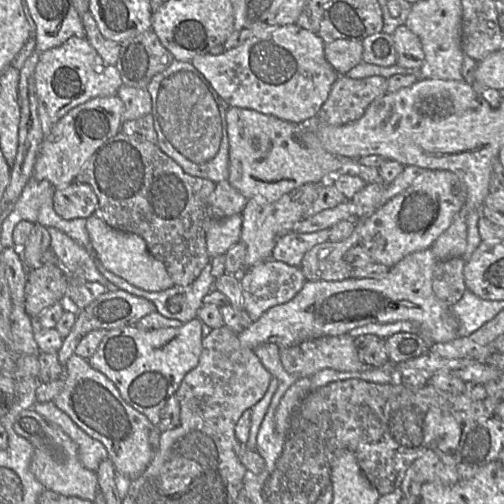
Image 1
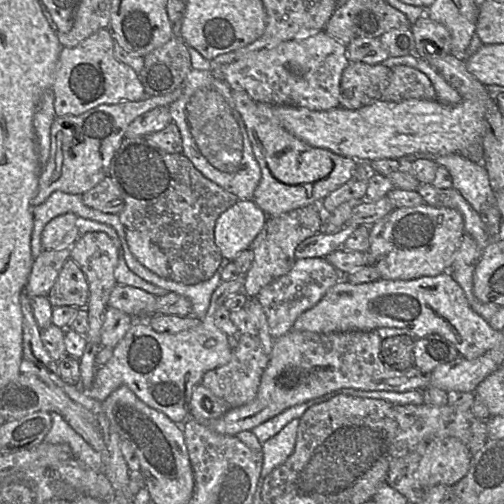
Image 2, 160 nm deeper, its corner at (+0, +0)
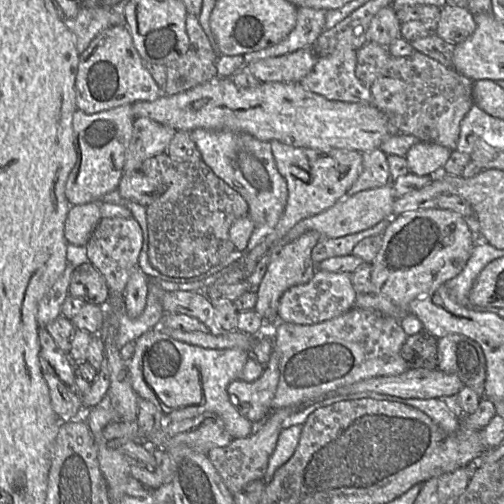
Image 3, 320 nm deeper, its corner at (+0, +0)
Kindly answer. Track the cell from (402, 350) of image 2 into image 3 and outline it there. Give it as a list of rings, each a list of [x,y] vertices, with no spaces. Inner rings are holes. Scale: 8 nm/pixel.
[[[426,331],[408,336],[400,350],[407,369],[437,369],[437,342],[438,338]]]

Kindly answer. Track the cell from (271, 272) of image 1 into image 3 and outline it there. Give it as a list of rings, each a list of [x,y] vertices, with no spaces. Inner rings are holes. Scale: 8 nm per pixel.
[[[317,268],[313,278],[284,292],[278,306],[278,322],[312,325],[331,320],[355,307],[358,293],[349,273],[334,273]]]

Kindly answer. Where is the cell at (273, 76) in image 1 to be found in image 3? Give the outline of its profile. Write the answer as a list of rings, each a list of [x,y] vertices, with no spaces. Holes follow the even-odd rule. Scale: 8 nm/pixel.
[[[351,47],[336,48],[325,57],[318,57],[312,71],[299,83],[307,90],[328,100],[374,105],[370,88],[364,86],[355,75],[357,50]]]

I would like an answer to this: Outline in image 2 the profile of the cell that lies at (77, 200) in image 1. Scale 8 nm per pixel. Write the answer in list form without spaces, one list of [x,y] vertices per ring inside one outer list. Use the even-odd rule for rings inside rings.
[[[107,177],[82,194],[81,198],[86,206],[103,213],[118,215],[124,207],[124,201],[119,189]]]

